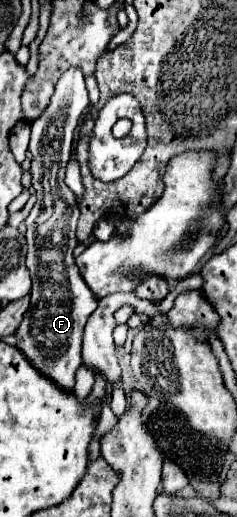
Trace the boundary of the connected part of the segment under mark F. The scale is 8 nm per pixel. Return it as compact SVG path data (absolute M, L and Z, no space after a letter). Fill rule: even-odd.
M62 76L56 84L48 110L32 122L32 186L36 190L36 204L24 220L28 232L26 266L32 272L30 308L16 330L18 348L28 356L34 368L58 382L64 390L74 388L74 374L82 364L82 332L88 316L96 310L96 296L88 290L80 268L74 262L74 248L78 246L76 224L80 208L74 192L64 184L68 160L72 156L72 142L80 118L88 106L88 92L84 76Z

